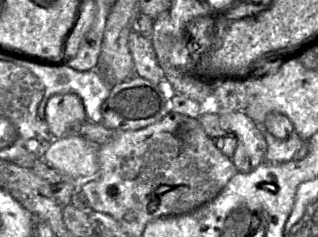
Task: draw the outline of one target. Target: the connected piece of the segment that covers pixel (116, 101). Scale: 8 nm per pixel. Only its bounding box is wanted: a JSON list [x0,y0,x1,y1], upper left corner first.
[101,76,170,130]

